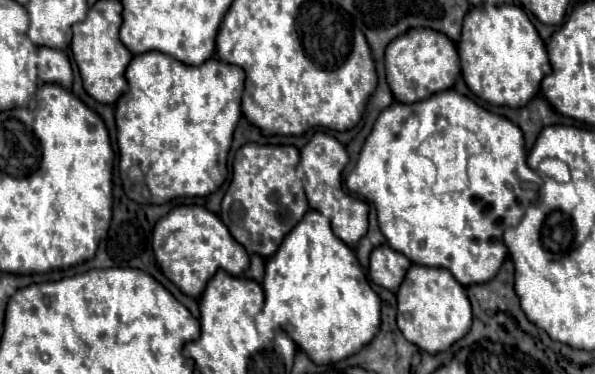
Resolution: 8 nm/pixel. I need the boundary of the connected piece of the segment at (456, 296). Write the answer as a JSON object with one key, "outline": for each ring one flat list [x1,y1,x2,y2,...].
{"outline":[[412,266,398,288,398,328,404,338,428,354,446,352,472,326,472,308,466,290,444,268]]}

